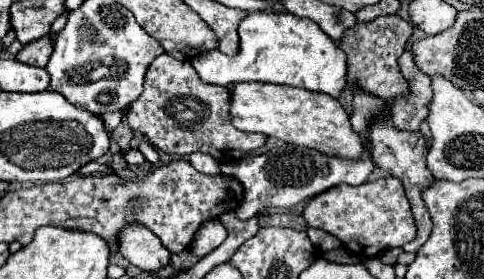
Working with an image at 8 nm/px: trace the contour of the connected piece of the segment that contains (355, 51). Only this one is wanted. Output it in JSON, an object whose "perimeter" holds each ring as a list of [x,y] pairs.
{"perimeter":[[[380,16],[368,24],[354,24],[338,42],[348,54],[348,82],[360,86],[368,94],[384,100],[394,100],[408,92],[408,82],[398,68],[398,56],[406,50],[412,36],[412,26],[400,16]]]}

